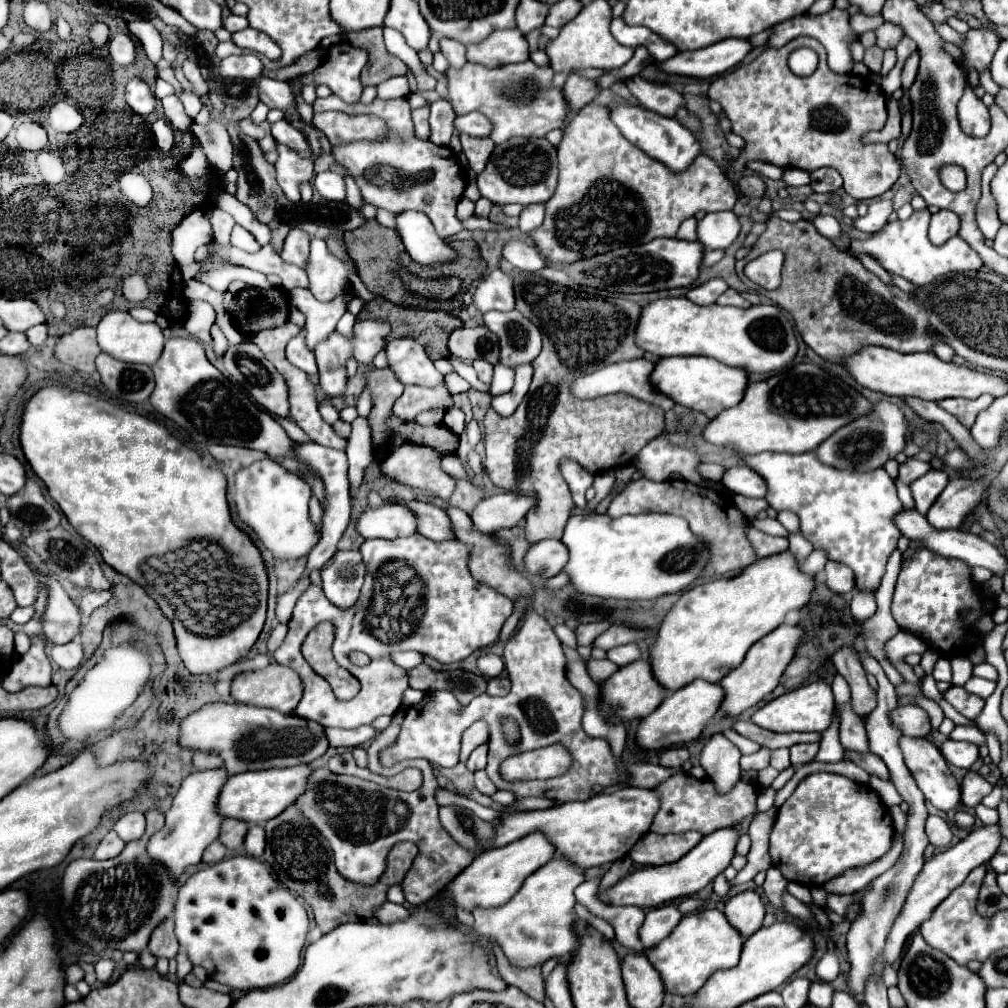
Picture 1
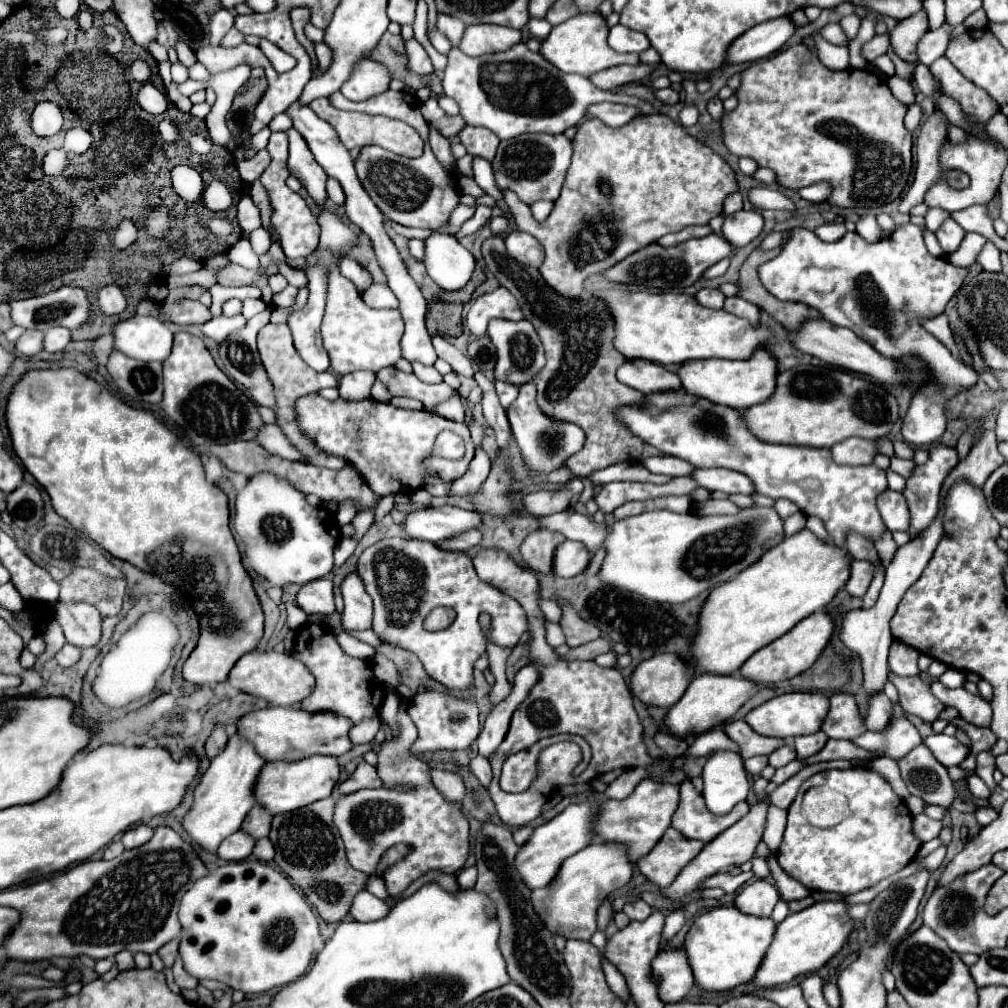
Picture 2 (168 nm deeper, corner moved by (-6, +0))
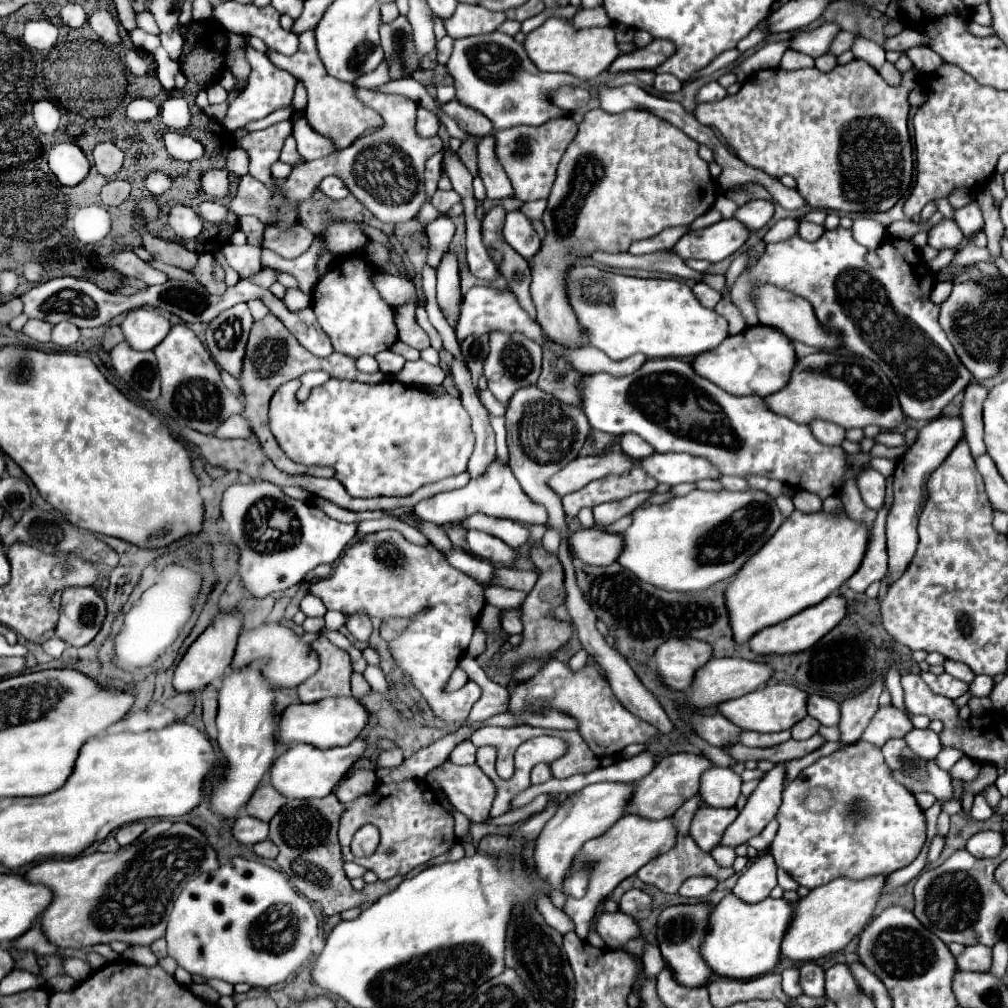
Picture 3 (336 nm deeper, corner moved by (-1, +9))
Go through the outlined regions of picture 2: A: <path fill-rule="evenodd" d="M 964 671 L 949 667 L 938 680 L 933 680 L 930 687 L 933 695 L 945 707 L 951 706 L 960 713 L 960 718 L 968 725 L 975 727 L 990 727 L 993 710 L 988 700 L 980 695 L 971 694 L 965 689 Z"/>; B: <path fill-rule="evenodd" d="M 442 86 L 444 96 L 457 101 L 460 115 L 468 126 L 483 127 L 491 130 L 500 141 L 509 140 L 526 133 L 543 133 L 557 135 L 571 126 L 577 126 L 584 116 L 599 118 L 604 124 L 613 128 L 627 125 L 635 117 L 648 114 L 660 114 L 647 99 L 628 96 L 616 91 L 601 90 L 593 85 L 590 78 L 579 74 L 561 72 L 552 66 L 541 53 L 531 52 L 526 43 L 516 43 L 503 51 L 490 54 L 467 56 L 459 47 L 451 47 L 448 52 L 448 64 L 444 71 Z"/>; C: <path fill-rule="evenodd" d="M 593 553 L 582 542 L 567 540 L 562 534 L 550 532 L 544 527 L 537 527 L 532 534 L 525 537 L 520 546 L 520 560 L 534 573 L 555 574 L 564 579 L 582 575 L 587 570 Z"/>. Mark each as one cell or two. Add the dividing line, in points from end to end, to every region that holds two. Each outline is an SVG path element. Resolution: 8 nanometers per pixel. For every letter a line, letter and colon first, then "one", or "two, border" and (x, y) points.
A: two, border (938, 678), (946, 687), (963, 686)
B: two, border (640, 113), (630, 105), (603, 101), (591, 104), (586, 109), (586, 115)
C: two, border (565, 538), (554, 550), (552, 572)

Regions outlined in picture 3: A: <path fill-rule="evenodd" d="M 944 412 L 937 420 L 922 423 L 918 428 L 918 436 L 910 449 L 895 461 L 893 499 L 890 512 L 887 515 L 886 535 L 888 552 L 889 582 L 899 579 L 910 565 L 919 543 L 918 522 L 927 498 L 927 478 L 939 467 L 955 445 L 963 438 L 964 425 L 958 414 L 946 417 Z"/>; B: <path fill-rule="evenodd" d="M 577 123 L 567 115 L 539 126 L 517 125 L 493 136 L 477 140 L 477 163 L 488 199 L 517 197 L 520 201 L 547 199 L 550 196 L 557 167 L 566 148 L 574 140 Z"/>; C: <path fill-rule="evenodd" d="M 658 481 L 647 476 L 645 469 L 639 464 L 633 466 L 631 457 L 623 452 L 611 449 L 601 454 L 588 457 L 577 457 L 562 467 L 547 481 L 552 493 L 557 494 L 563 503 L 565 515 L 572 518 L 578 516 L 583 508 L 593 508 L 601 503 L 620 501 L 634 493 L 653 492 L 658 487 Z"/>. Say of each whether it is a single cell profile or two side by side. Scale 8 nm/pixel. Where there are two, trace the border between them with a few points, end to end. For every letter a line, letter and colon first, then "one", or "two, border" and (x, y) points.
A: one
B: two, border (493, 136), (495, 157), (509, 179), (515, 196)
C: two, border (633, 466), (629, 471), (621, 475), (606, 475), (595, 478), (561, 498)

